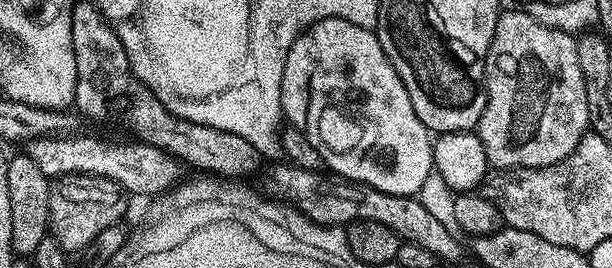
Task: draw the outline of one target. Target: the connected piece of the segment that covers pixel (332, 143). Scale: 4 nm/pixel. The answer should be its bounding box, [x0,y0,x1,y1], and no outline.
[281,18,434,198]

